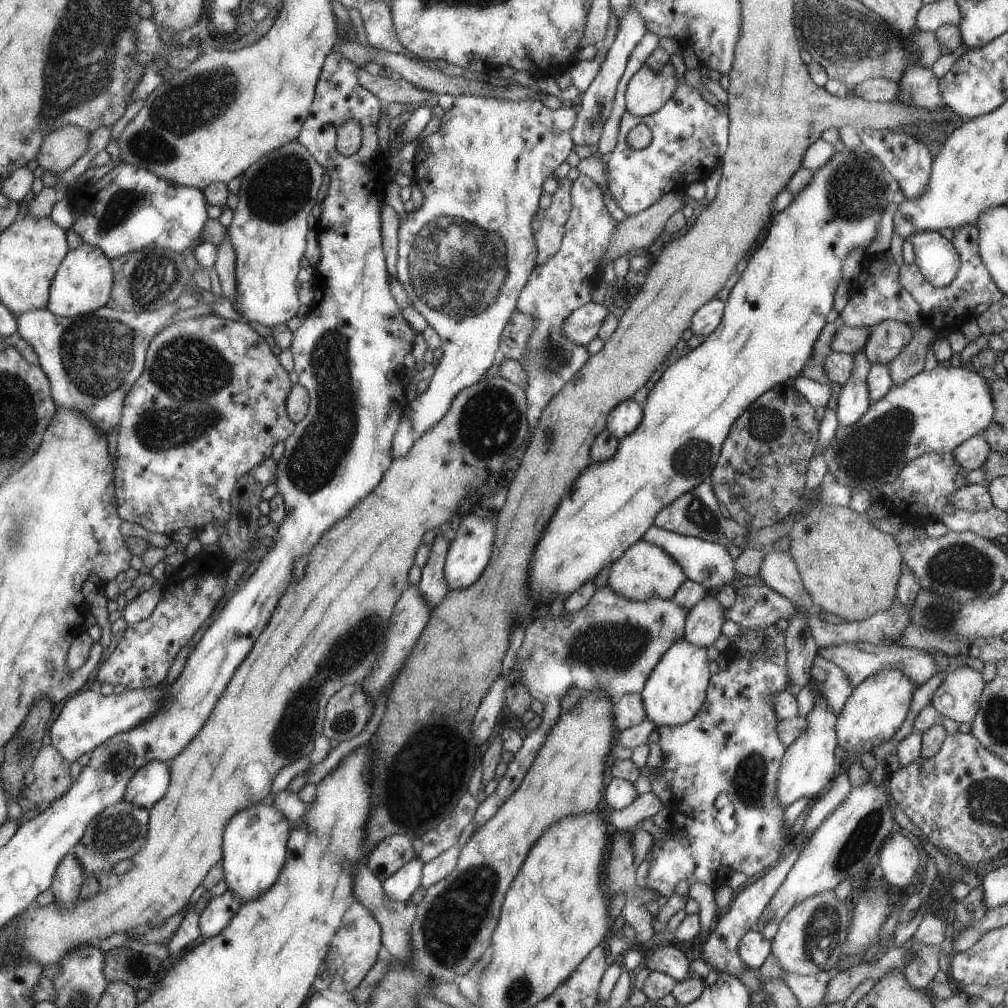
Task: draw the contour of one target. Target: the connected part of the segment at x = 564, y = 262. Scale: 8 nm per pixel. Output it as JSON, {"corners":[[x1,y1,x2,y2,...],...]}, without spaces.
{"corners":[[579,174,572,182,571,202,572,210,564,225,560,250,542,267,535,267,516,301,516,311,535,318,535,328,527,340,527,356,518,361,527,374,525,396,528,400,530,432,535,428,549,400,561,391,561,388,584,367,585,360,589,359,584,346,577,346,561,336,561,324,575,308,591,302,589,292,592,292,595,285,603,287,599,279,602,271,598,270,597,262,607,248,609,236,616,224,603,204,599,188,583,174]]}

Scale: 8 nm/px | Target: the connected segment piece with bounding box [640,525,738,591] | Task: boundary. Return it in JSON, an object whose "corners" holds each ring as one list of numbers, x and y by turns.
{"corners":[[654,525,647,528,640,540,645,540,648,544,653,544,653,546,657,546,657,548,667,552,684,569,685,577,700,584,706,591,710,589,718,590,725,584,729,585,738,576,736,562,731,560,731,556,726,552,726,549,719,544,665,531]]}

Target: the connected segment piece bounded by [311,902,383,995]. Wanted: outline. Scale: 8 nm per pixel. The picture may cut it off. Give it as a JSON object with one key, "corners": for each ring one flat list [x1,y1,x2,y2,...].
{"corners":[[359,902,353,903,351,908,345,912,345,924,341,924,341,928,337,928,337,936,333,936,331,950,320,966,320,972,317,972,317,976,315,976,317,980,313,980,311,991,315,995,325,990,341,994,355,990,369,968,376,963,382,949,380,924,365,905,361,905]]}

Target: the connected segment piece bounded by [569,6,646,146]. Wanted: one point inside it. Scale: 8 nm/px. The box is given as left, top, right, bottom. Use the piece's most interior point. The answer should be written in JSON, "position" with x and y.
{"position":[596,102]}

